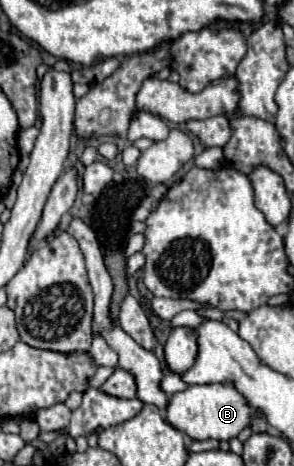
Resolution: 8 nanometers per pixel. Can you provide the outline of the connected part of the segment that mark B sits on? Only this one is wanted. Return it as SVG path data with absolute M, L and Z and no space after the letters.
M233 383L189 385L185 391L173 393L165 409L165 421L171 427L189 435L193 441L205 441L205 439L231 441L245 427L251 427L253 417L263 417L263 415L247 403L247 399L235 389Z

